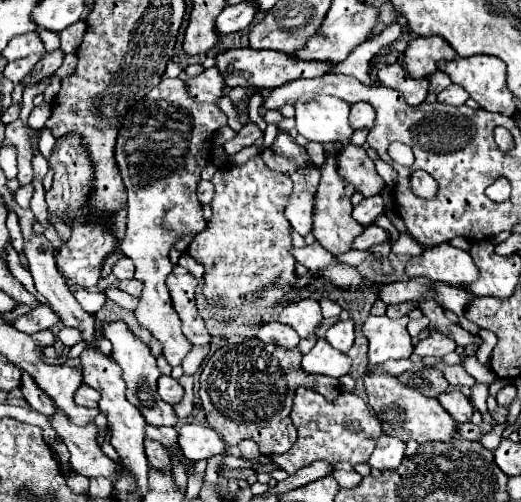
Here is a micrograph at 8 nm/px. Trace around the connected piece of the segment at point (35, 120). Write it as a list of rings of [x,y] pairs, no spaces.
[[[42,103],[42,105],[34,107],[32,113],[30,113],[30,119],[28,119],[28,125],[30,125],[32,129],[40,131],[40,129],[46,125],[46,119],[50,117],[50,111],[52,111],[52,107],[50,107],[48,103]]]

